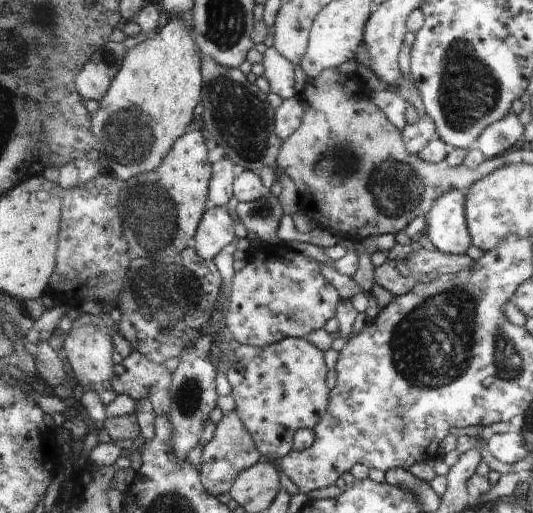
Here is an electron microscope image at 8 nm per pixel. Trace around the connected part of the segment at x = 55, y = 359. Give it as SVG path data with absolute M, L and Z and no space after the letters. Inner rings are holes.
M43 341L37 345L37 369L41 377L49 383L51 389L57 385L65 385L67 371L65 371L65 355L61 351L55 351L55 347L49 341Z

